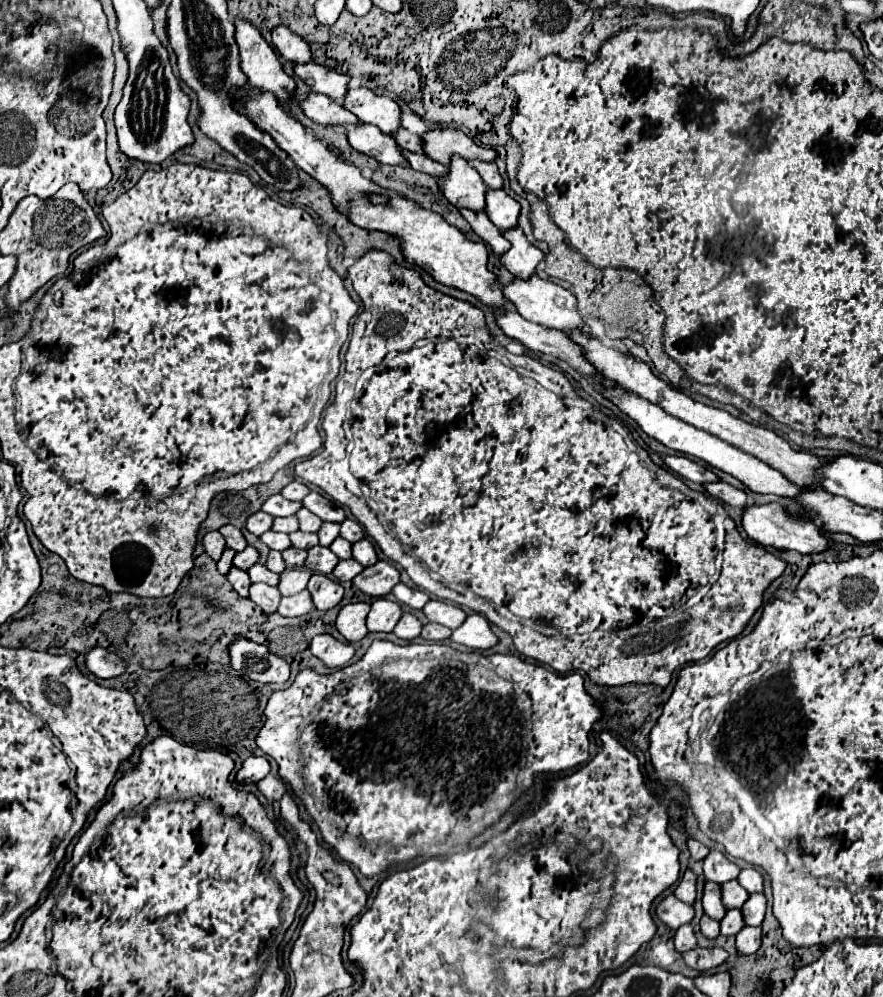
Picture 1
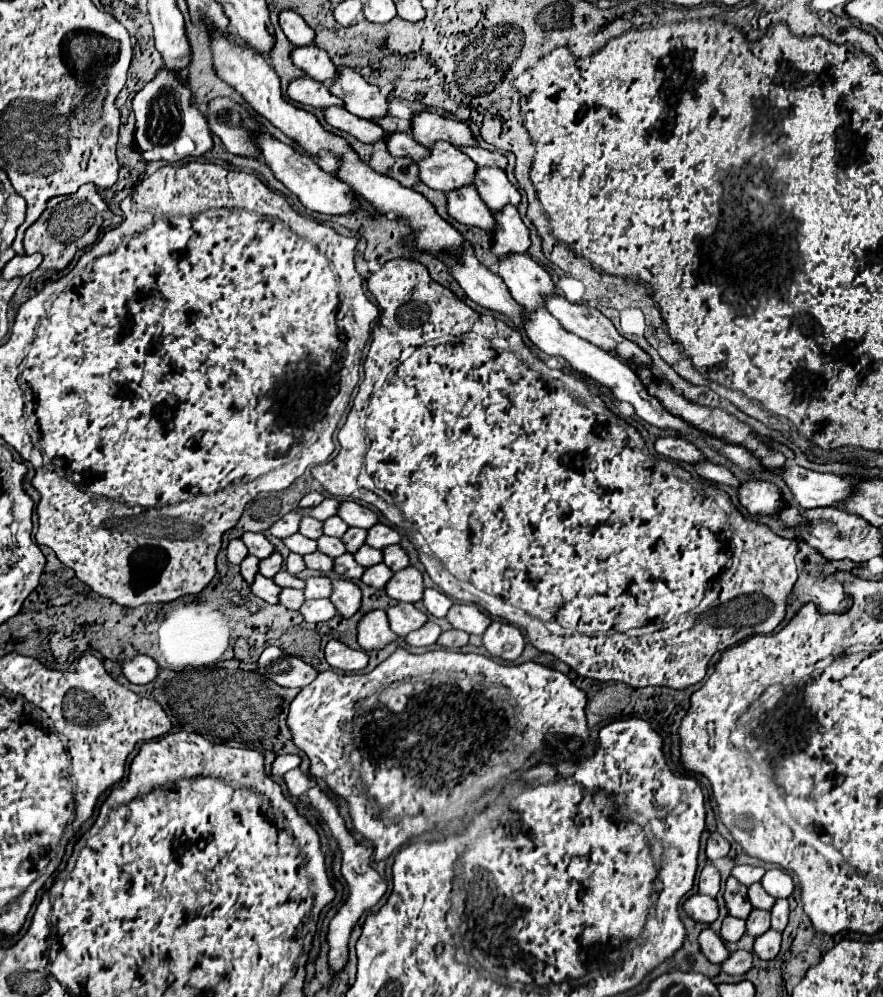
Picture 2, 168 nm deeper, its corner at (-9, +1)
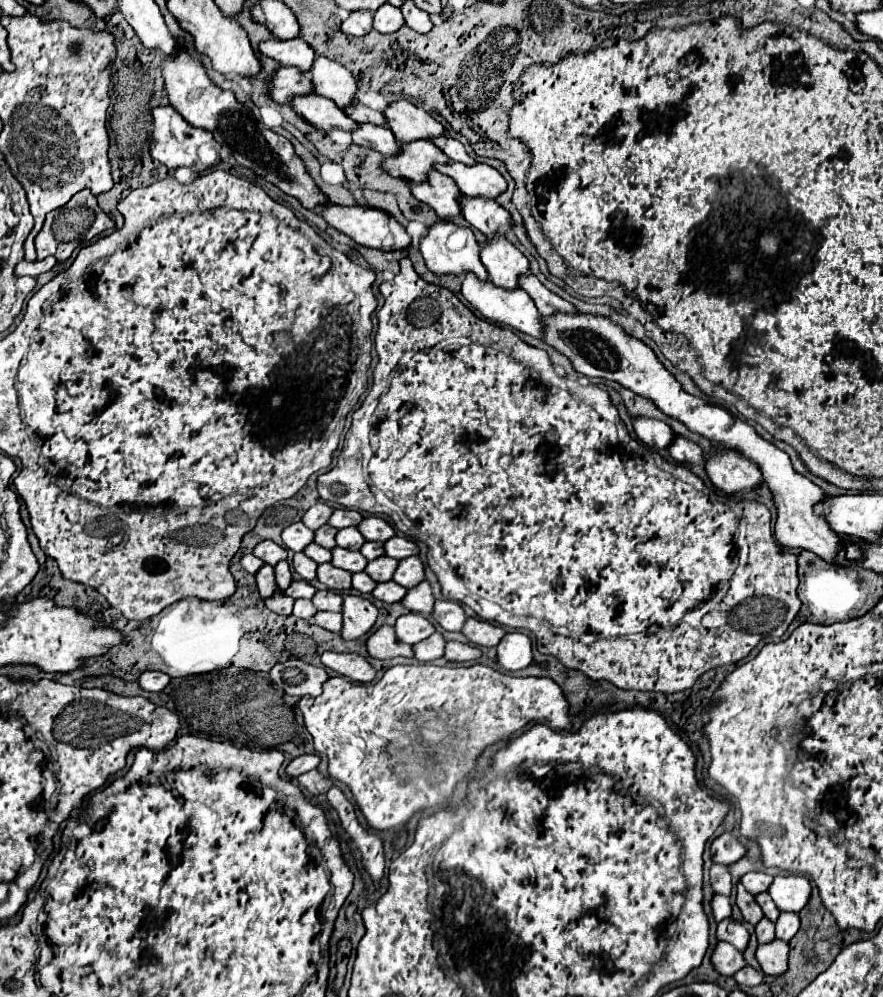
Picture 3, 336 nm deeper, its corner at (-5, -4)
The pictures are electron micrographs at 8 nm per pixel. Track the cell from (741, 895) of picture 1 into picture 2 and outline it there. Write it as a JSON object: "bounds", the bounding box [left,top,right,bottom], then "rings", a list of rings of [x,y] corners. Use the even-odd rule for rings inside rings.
{"bounds":[749,882,775,910],"rings":[[[755,882],[755,884],[749,886],[749,902],[751,902],[753,908],[769,910],[769,908],[773,906],[773,900],[775,900],[775,898],[769,896],[769,894],[763,890],[763,886],[761,886],[759,882]]]}

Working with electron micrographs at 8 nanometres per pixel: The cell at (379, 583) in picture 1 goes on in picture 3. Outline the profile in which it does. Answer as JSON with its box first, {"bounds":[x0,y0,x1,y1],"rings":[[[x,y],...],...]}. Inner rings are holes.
{"bounds":[401,581,435,615],"rings":[[[423,581],[421,585],[413,587],[413,589],[407,593],[405,601],[401,601],[401,603],[403,603],[407,609],[411,609],[411,611],[415,611],[415,613],[421,613],[421,615],[433,613],[435,597],[433,597],[433,593],[431,593],[431,585],[429,585],[427,581]]]}

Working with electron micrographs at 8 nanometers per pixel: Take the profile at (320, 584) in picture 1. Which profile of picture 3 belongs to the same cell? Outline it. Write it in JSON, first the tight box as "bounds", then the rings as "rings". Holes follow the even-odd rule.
{"bounds":[343,595,377,639],"rings":[[[345,595],[343,603],[343,639],[363,637],[377,621],[377,607],[361,595]]]}

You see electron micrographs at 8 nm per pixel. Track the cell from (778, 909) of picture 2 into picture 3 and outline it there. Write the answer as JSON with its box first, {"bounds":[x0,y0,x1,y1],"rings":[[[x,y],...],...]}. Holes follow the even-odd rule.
{"bounds":[777,913,799,941],"rings":[[[781,913],[781,917],[777,919],[777,939],[783,941],[791,941],[795,937],[795,933],[799,931],[799,915],[797,913]]]}

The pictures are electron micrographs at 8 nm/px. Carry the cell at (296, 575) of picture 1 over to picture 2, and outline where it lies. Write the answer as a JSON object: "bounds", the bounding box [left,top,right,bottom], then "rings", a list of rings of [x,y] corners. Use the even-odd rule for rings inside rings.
{"bounds":[305,576,331,598],"rings":[[[311,576],[305,580],[305,598],[327,598],[331,592],[329,576]]]}

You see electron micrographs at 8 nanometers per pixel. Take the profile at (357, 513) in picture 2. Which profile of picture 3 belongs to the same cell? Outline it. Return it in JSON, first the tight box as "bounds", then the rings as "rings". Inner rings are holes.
{"bounds":[359,517,397,543],"rings":[[[365,517],[361,521],[359,529],[361,529],[361,533],[363,533],[363,537],[367,541],[381,541],[381,543],[385,543],[391,537],[397,535],[395,529],[385,519],[381,519],[381,517]]]}

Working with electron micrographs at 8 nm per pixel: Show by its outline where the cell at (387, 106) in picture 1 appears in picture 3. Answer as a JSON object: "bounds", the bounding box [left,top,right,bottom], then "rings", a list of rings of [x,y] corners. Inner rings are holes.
{"bounds":[309,55,357,109],"rings":[[[319,55],[313,61],[309,73],[311,73],[313,91],[317,95],[323,95],[323,97],[335,101],[335,105],[339,105],[339,109],[347,107],[355,99],[357,81],[341,63]]]}

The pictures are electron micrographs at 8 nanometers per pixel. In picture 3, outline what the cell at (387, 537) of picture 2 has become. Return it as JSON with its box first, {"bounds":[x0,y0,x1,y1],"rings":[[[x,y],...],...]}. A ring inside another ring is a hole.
{"bounds":[385,535,419,559],"rings":[[[401,535],[393,537],[393,541],[387,541],[385,543],[385,549],[387,549],[387,555],[393,557],[393,559],[407,559],[411,555],[419,555],[419,547],[415,541],[411,539],[405,539]]]}

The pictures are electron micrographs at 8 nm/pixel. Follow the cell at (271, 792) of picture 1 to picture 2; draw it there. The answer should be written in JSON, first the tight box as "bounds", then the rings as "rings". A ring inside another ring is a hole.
{"bounds":[283,770,315,796],"rings":[[[289,770],[285,776],[283,776],[283,782],[285,782],[285,786],[287,786],[287,790],[289,790],[289,794],[291,796],[301,796],[301,794],[305,794],[309,788],[313,788],[315,786],[315,780],[311,778],[311,776],[307,776],[307,774],[303,774],[301,770]]]}

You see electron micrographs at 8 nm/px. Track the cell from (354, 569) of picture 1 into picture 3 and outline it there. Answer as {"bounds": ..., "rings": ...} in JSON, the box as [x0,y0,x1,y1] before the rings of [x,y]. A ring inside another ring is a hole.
{"bounds":[373,581,407,603],"rings":[[[395,581],[381,583],[373,591],[373,597],[379,599],[379,601],[385,601],[385,603],[399,603],[399,601],[403,601],[405,595],[407,595],[407,589],[401,587],[401,585],[397,585]]]}

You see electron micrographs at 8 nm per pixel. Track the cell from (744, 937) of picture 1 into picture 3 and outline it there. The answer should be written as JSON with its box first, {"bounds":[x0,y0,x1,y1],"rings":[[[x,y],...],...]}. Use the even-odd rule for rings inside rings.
{"bounds":[757,939,789,977],"rings":[[[781,939],[759,945],[759,949],[757,949],[757,961],[759,961],[763,973],[767,973],[767,975],[773,975],[773,977],[783,975],[789,969],[787,959],[789,959],[789,945]]]}

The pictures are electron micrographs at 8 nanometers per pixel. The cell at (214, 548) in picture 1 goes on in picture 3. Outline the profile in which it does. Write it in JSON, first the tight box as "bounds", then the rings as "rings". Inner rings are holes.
{"bounds":[241,553,265,575],"rings":[[[247,553],[247,555],[241,557],[241,565],[243,565],[245,571],[249,571],[251,575],[255,575],[265,565],[265,561],[261,561],[259,557],[255,557],[253,553]]]}

